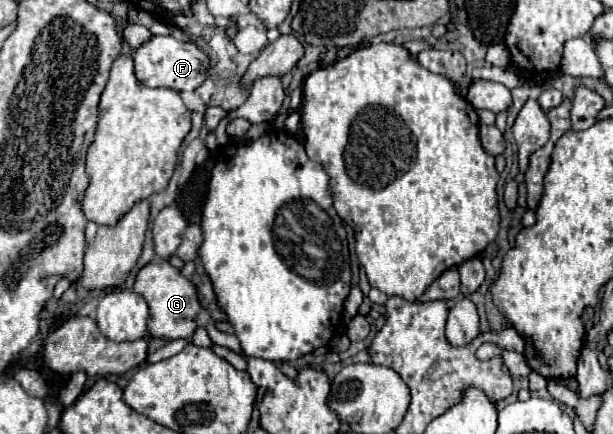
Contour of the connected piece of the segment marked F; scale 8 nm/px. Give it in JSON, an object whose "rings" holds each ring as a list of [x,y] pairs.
{"rings":[[[153,36],[147,44],[143,44],[143,48],[137,48],[135,54],[135,76],[141,84],[145,86],[163,86],[163,88],[171,88],[177,92],[183,90],[197,90],[207,74],[209,74],[209,56],[191,40],[183,42],[177,40],[173,36]]]}

